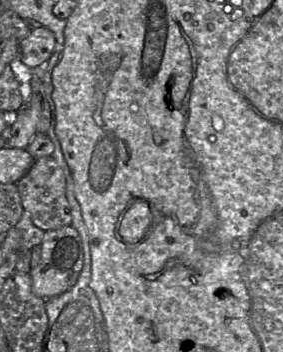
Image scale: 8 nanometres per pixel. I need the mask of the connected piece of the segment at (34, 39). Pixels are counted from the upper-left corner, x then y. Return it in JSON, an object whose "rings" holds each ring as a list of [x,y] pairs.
{"rings":[[[34,25],[29,35],[19,41],[18,67],[24,70],[45,65],[54,53],[55,46],[53,32],[41,25]]]}

